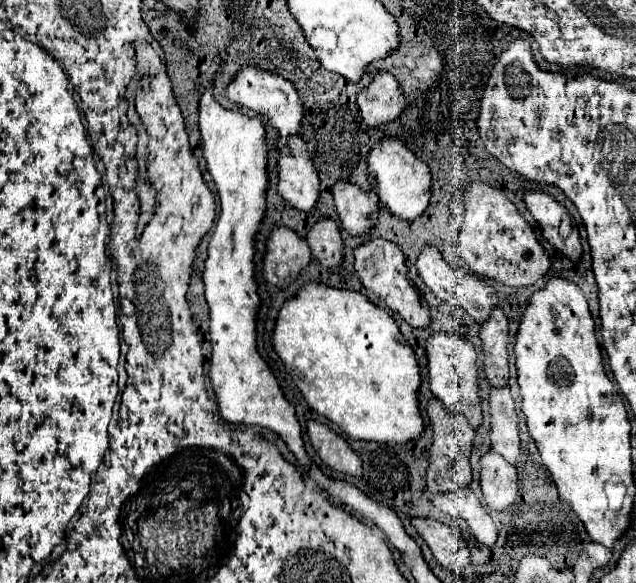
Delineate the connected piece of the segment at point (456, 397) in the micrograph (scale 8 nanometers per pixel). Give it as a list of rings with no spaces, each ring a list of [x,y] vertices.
[[[431,333],[425,341],[427,351],[427,371],[429,371],[429,389],[431,393],[443,401],[443,405],[451,413],[459,413],[467,417],[473,429],[481,425],[481,399],[477,395],[477,355],[471,341],[455,335],[455,333]]]

